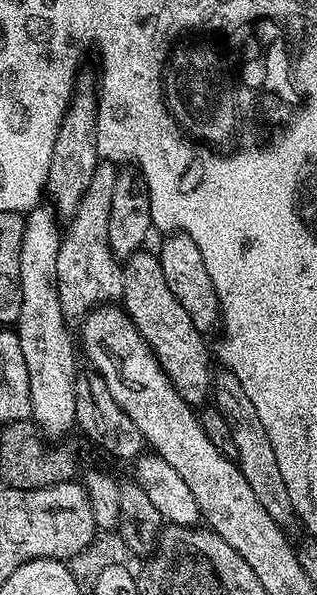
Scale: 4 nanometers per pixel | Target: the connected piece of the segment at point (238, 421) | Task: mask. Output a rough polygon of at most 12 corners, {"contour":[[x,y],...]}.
{"contour":[[215,373],[212,404],[264,512],[295,525],[290,488],[239,375]]}

